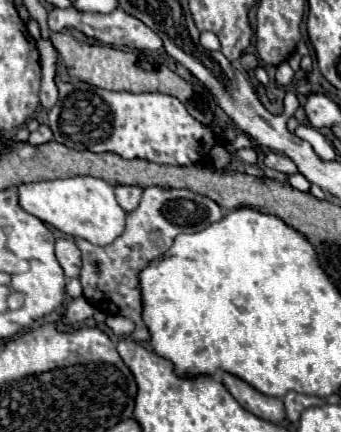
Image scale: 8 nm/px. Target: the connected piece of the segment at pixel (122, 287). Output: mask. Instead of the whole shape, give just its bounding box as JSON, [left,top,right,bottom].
[75,186,223,342]

